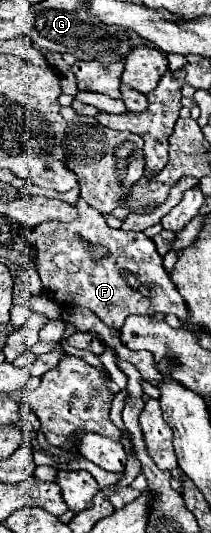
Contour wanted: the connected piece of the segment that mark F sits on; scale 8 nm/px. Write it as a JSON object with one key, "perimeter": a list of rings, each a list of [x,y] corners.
{"perimeter":[[[84,200],[78,202],[80,216],[72,224],[56,224],[56,222],[44,222],[36,226],[34,232],[28,234],[28,242],[36,246],[36,268],[44,286],[44,294],[60,308],[68,310],[72,306],[88,308],[92,310],[106,326],[120,330],[126,316],[130,314],[146,314],[152,316],[156,312],[164,314],[176,314],[184,326],[184,300],[180,300],[180,294],[176,292],[168,272],[162,266],[162,256],[156,252],[154,242],[144,236],[142,232],[124,232],[110,228],[102,214],[88,206]]]}

